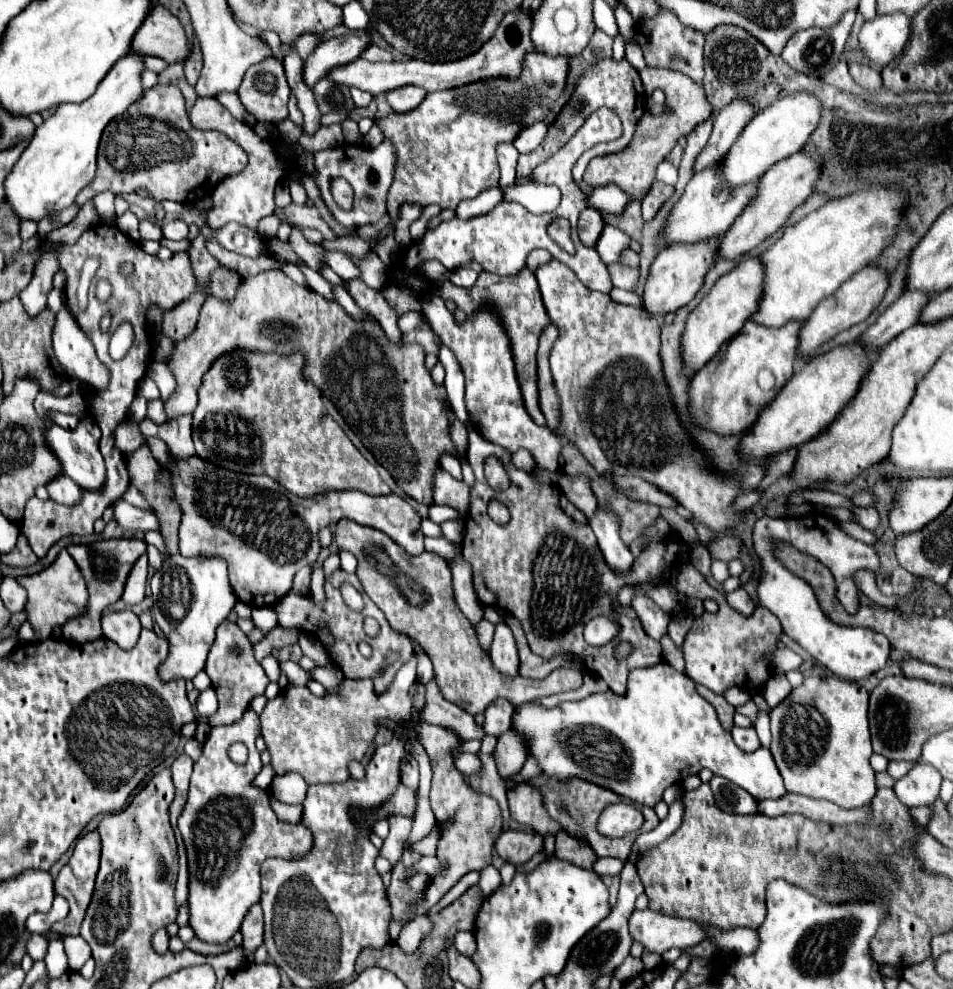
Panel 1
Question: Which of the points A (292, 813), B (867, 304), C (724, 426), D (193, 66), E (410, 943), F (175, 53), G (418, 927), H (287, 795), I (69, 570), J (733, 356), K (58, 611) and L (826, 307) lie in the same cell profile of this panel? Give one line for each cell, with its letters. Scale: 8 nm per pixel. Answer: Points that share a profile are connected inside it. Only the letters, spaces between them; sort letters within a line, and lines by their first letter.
A
B L
C J
D
E G
F
H
I K

